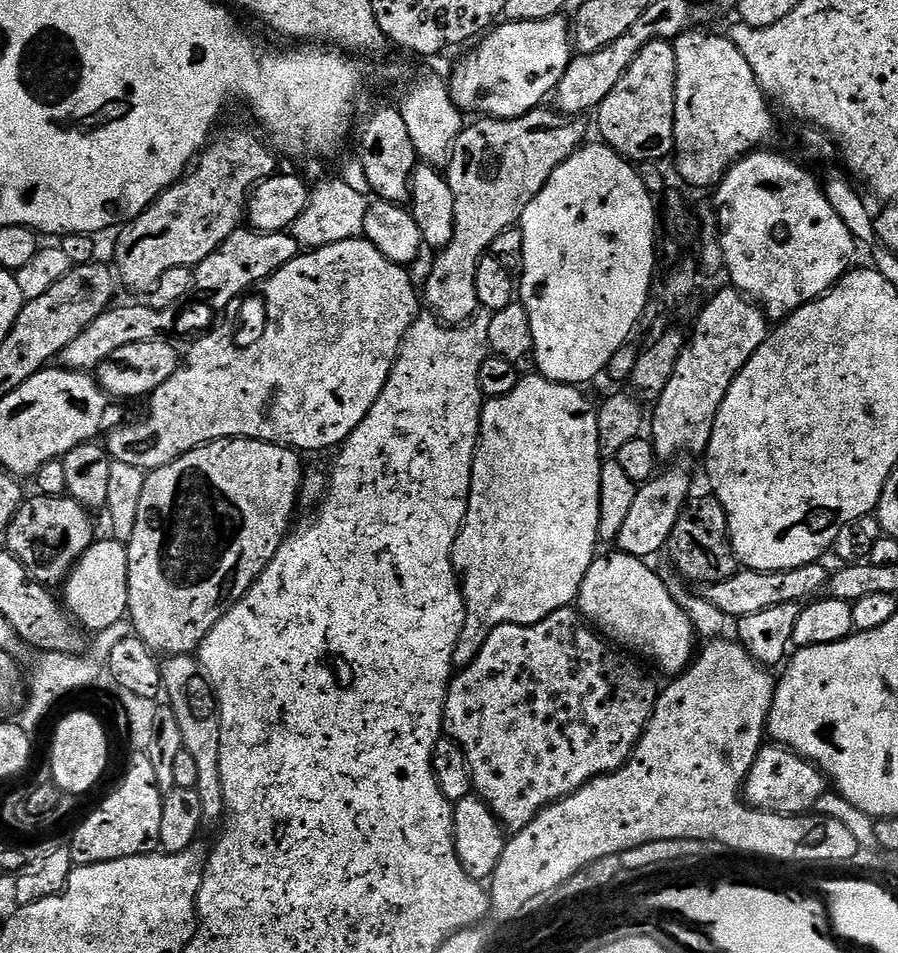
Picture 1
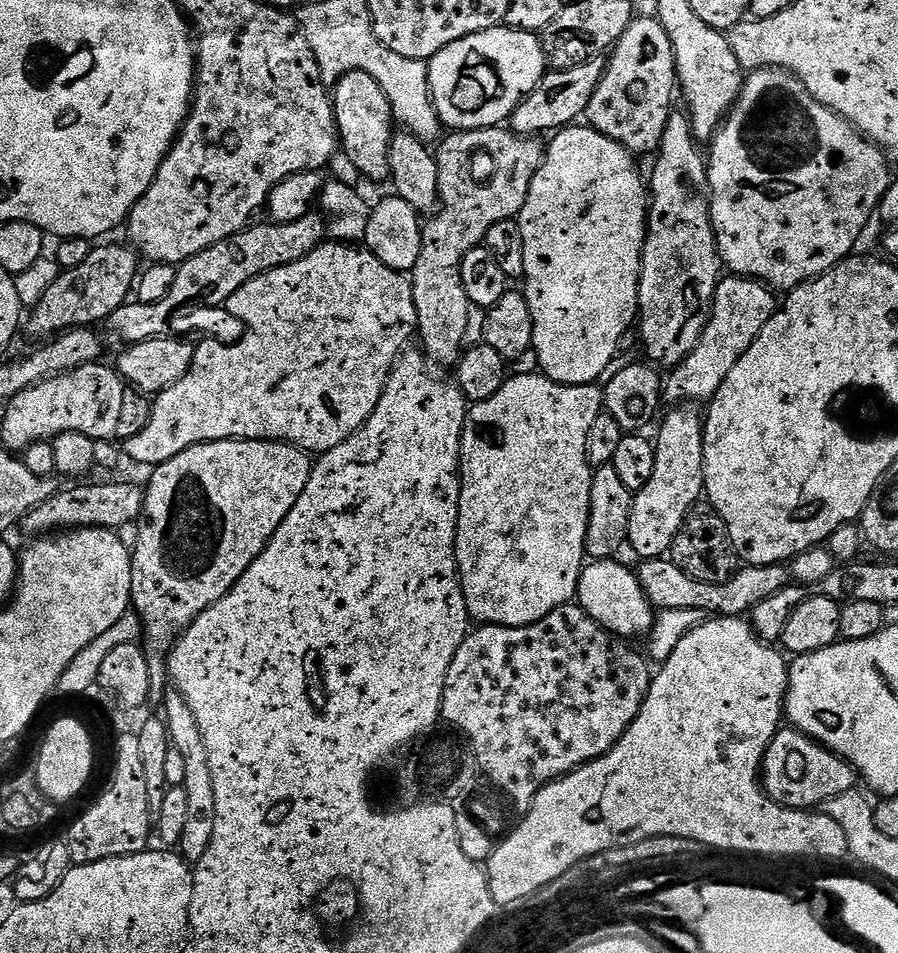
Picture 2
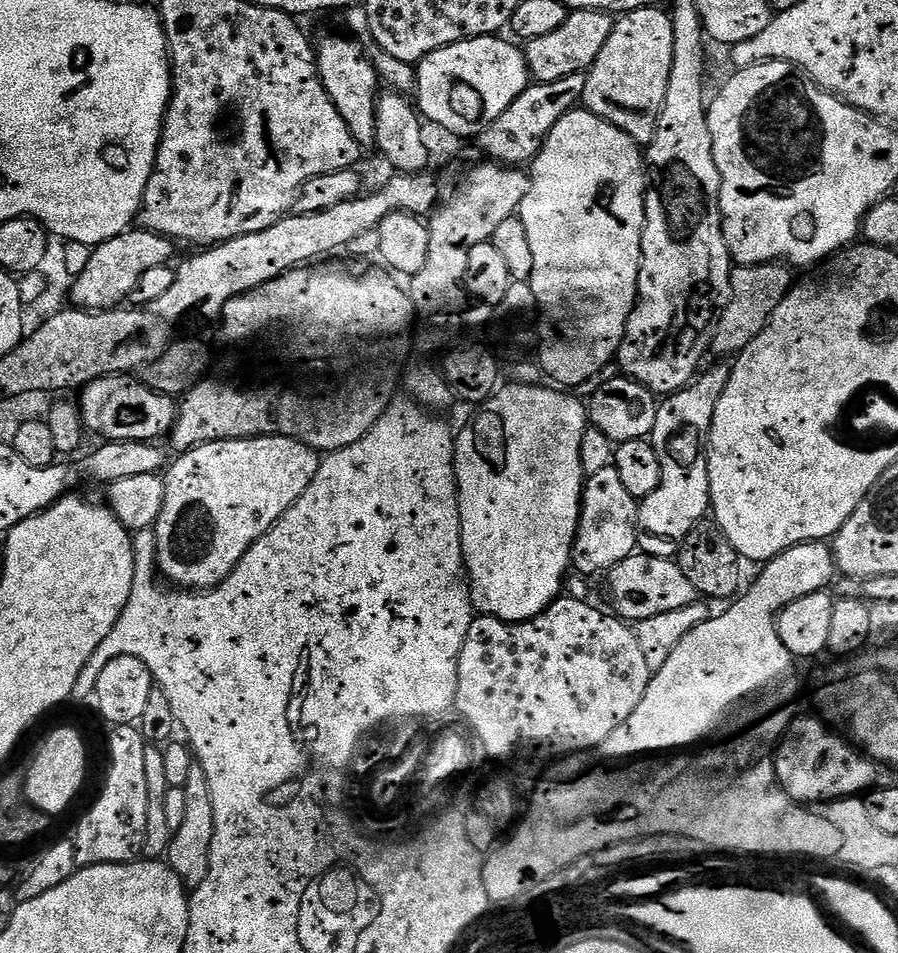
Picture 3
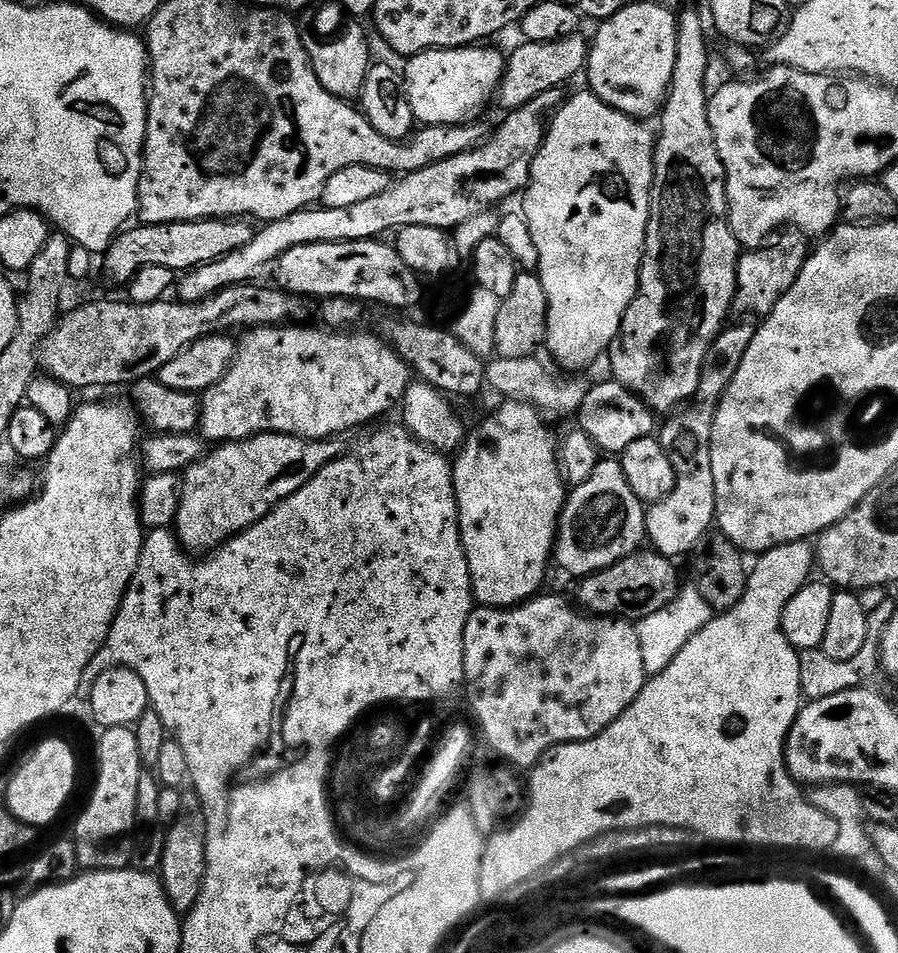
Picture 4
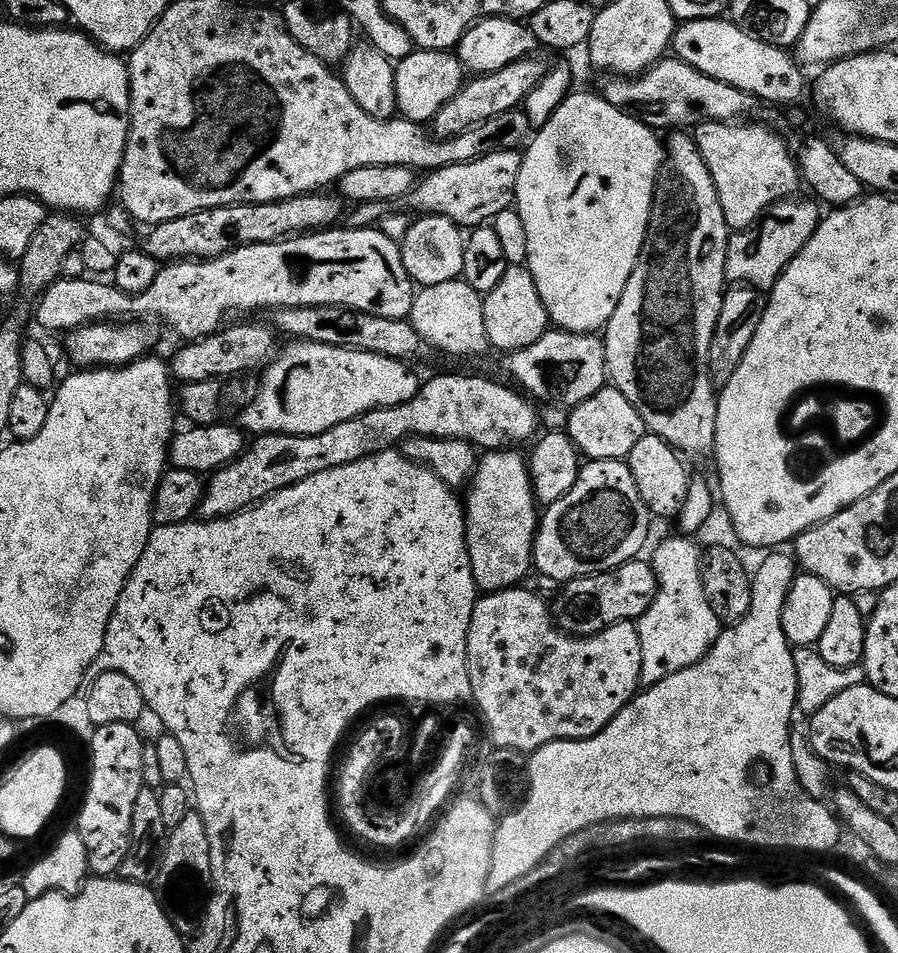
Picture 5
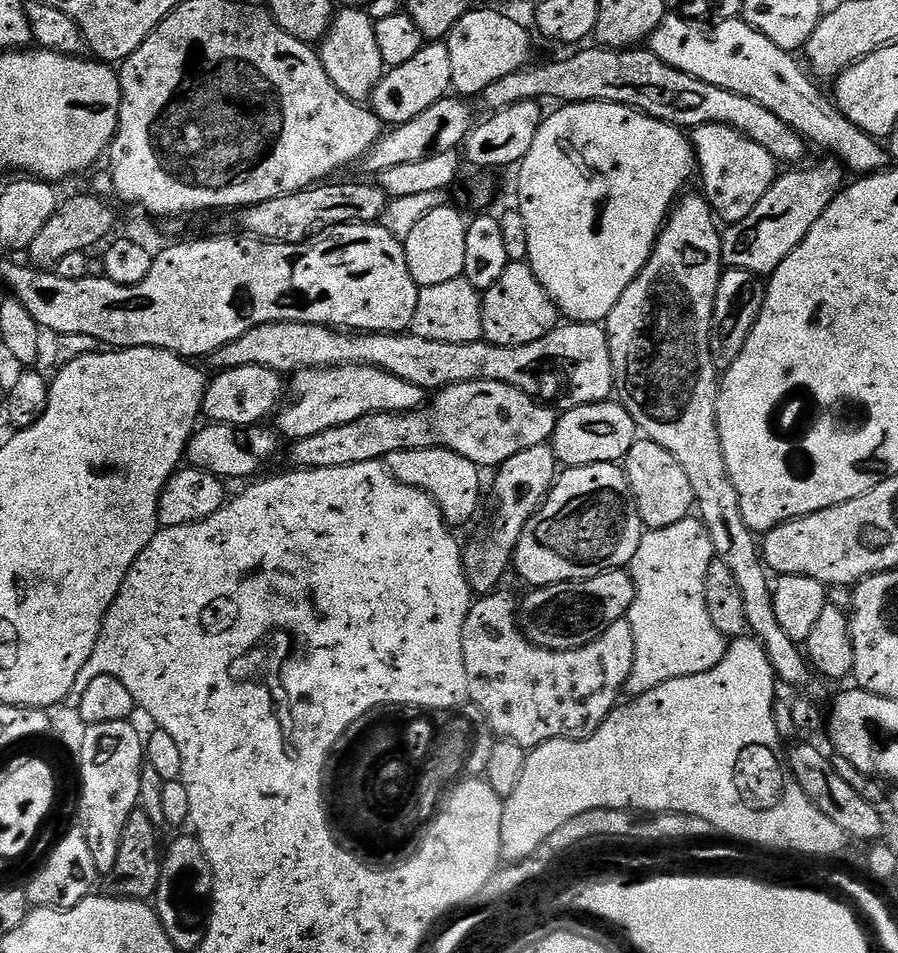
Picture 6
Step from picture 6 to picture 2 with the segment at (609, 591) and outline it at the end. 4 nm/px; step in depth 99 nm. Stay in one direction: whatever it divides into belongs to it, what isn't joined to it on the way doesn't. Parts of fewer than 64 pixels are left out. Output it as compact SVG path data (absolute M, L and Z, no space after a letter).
M671 558L645 560L639 566L640 585L656 610L698 610L701 614L743 617L751 613L755 604L770 598L770 594L778 594L778 590L787 588L790 583L790 572L784 564L750 564L721 584L695 580Z

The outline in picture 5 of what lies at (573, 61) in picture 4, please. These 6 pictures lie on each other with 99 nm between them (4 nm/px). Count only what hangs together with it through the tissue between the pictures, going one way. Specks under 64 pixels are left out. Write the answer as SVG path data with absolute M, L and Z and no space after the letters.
M535 55L525 56L511 62L510 65L501 68L497 72L477 75L475 78L469 79L467 82L461 84L460 89L454 94L454 98L450 98L450 102L446 102L438 110L435 120L431 121L431 131L441 140L449 140L451 136L462 134L466 130L470 130L474 126L478 126L490 118L498 118L498 114L517 111L517 109L523 105L527 96L530 95L531 91L534 90L540 82L542 82L545 76L546 65L544 66L543 62L538 59L539 58Z

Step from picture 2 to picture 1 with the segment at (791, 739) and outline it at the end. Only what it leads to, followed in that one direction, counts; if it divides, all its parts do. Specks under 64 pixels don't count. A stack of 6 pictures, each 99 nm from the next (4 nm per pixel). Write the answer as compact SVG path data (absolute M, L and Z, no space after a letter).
M783 746L761 747L756 760L744 779L742 796L761 812L776 812L780 816L802 816L811 813L818 798L829 791L830 781L811 760Z

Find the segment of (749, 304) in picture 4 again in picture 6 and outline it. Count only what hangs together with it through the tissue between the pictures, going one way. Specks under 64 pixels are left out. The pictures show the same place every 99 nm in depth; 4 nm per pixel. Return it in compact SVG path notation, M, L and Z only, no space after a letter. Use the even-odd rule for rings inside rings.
M824 158L821 164L816 164L813 168L809 166L796 166L785 174L777 175L770 190L742 218L737 224L725 227L722 232L720 242L720 254L725 265L733 269L744 269L753 272L761 278L771 277L778 266L786 257L794 251L810 234L810 226L822 218L826 206L836 197L842 185L845 183L846 172L835 159ZM844 180L844 181L843 181Z

